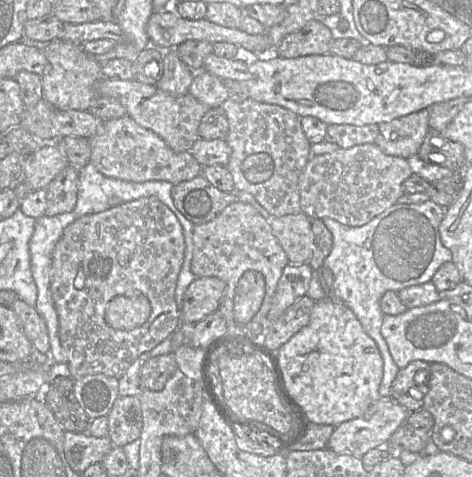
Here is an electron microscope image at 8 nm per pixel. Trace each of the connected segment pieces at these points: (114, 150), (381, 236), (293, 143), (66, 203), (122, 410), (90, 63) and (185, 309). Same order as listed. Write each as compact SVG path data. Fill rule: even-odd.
M127 115L105 121L99 131L89 138L89 143L90 163L103 175L120 180L139 183L166 181L175 185L200 175L203 168L190 152L174 152L157 134L141 127Z
M431 200L421 204L395 203L358 227L341 224L329 217L322 218L333 239L332 249L323 267L333 274L335 297L352 310L379 349L383 359L383 377L379 387L381 397L391 396L391 384L400 368L381 335L384 313L380 299L387 291L398 292L410 286L431 282L440 266L451 262L452 253L442 245L439 235L439 225L445 210Z
M230 95L221 105L229 125L226 143L231 154L226 168L232 175L234 190L247 192L272 216L282 217L301 212L299 178L312 156L311 144L307 140L298 114L279 105L258 102L246 96Z
M67 166L47 186L45 216L71 212L77 202L79 168Z
M118 396L108 414L108 437L115 447L140 438L143 427L138 396Z
M59 38L48 42L42 52L48 61L48 66L41 75L43 99L61 111L87 111L93 100L97 97L96 85L103 78L102 64L95 59L95 55L86 53L81 45Z
M217 277L195 278L183 297L180 324L195 324L217 311L225 288L225 283Z

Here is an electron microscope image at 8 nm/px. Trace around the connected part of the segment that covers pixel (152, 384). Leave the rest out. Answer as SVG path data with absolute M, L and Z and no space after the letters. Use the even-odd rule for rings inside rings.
M173 353L148 359L140 369L140 379L146 389L160 391L178 369Z

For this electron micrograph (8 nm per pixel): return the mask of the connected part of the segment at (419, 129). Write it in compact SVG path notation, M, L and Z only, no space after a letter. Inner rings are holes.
M423 109L378 125L375 145L386 155L407 159L418 153L430 130L429 111Z

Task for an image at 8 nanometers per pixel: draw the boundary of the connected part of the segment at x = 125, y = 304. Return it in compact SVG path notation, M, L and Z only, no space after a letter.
M139 291L131 297L116 296L106 307L105 321L116 330L133 330L142 326L151 313L149 300Z

